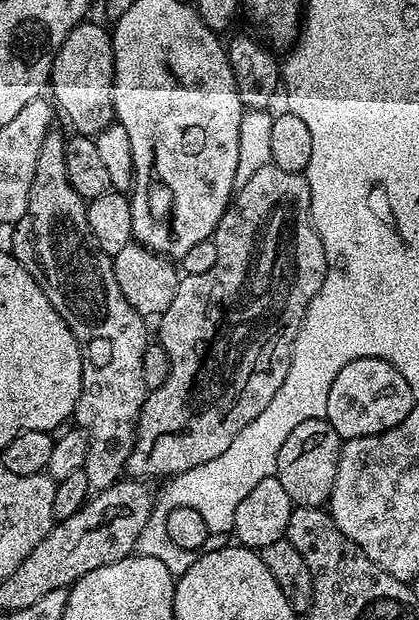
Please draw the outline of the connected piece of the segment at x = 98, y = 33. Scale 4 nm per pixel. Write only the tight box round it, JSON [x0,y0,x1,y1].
[50,20,114,136]

